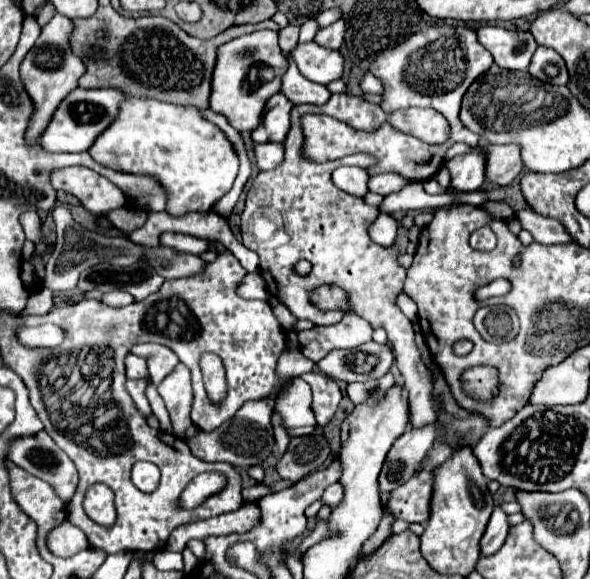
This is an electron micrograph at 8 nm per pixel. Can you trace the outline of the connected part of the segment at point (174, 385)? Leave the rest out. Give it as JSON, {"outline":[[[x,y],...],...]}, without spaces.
{"outline":[[[179,364],[159,386],[157,386],[165,408],[169,412],[171,424],[173,424],[173,434],[179,438],[185,438],[187,428],[193,424],[189,418],[191,412],[191,400],[193,400],[193,390],[191,390],[191,376],[187,366]]]}

